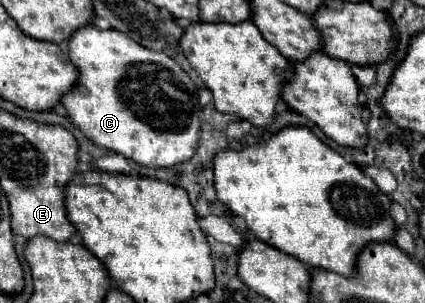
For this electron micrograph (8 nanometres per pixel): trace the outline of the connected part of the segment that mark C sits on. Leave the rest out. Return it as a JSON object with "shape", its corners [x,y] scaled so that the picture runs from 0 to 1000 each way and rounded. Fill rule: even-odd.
{"shape":[[[202,83],[202,89],[188,89],[179,96],[165,129],[160,129],[160,188],[169,201],[169,215],[184,228],[184,267],[174,281],[174,294],[165,294],[146,327],[146,353],[155,360],[155,380],[165,386],[165,399],[231,485],[240,492],[259,492],[259,498],[273,498],[282,512],[292,512],[296,525],[311,525],[329,545],[344,545],[344,551],[405,551],[405,545],[419,545],[428,531],[442,531],[452,512],[456,512],[456,492],[461,492],[461,472],[466,472],[466,446],[471,446],[471,393],[466,393],[466,373],[471,373],[471,347],[466,347],[466,320],[461,320],[461,281],[456,267],[424,228],[424,215],[400,195],[391,175],[372,175],[372,168],[353,168],[334,149],[325,149],[320,135],[311,135],[301,116],[282,109],[282,102],[268,102],[268,96],[245,96],[235,102],[231,89],[221,83]]]}

